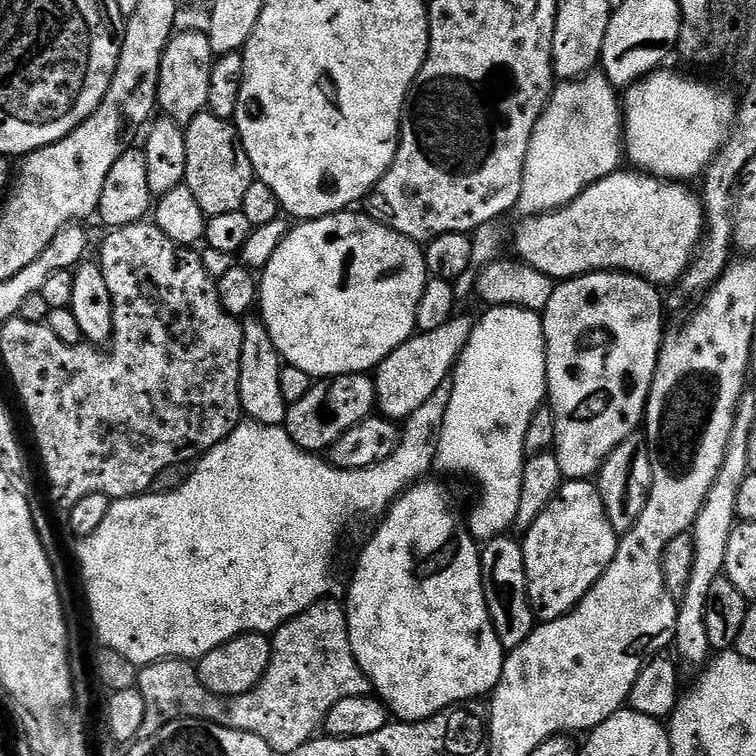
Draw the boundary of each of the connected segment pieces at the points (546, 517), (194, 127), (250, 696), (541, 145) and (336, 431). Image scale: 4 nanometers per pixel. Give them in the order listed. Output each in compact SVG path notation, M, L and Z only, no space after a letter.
M591 479L568 480L561 484L555 497L549 499L523 535L522 547L524 573L528 583L528 603L533 613L544 622L565 616L576 607L576 603L592 589L597 576L606 571L618 547L618 534L606 518L606 506L600 497L600 489Z
M205 110L199 112L184 128L184 137L186 174L183 184L188 187L190 194L194 194L194 199L198 201L198 206L202 206L205 217L239 212L242 197L252 185L254 173L240 135L236 133L235 123L218 118Z
M332 599L316 601L311 608L300 612L293 620L288 620L276 629L271 637L272 661L267 674L261 678L256 688L241 696L225 699L221 703L224 705L220 708L219 723L226 725L227 728L237 728L262 738L272 747L273 753L290 754L321 731L324 719L328 717L328 711L334 706L334 702L351 696L369 695L368 679L354 658L354 650L350 650L348 613L345 605Z
M577 78L571 82L560 82L553 87L552 97L548 100L548 103L544 105L542 111L535 117L532 124L532 137L528 139L528 149L524 155L524 174L519 177L518 184L520 184L520 216L527 218L529 216L539 216L541 212L555 212L557 208L565 208L574 198L578 198L578 194L582 194L582 190L594 181L600 180L603 177L608 176L610 173L619 169L620 160L622 162L623 141L621 136L623 135L622 125L622 106L619 99L615 98L612 94L611 85L607 79L602 78L596 80L594 78Z
M367 375L320 378L313 383L309 392L298 398L298 402L288 405L288 416L283 427L288 429L290 438L298 447L306 452L320 454L331 448L335 440L342 438L346 430L369 419L376 407L376 386Z

